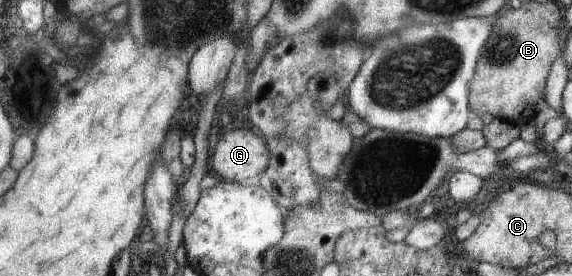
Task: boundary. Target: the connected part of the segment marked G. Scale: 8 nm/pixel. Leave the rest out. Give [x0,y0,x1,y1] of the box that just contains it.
[210,129,270,183]

